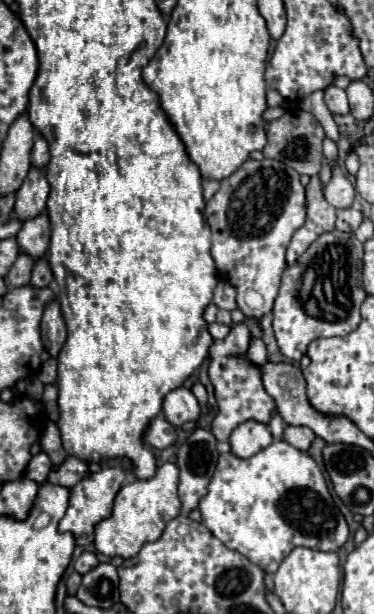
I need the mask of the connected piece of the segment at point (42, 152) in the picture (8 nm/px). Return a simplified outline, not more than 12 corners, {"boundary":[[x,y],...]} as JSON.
{"boundary":[[36,134],[32,166],[44,168],[50,160],[48,142]]}

